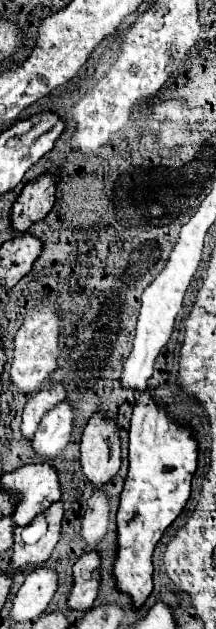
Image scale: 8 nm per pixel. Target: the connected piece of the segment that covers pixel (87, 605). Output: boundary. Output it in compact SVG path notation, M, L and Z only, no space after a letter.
M95 551L83 553L73 565L73 587L67 597L71 611L89 611L99 589L99 555Z

